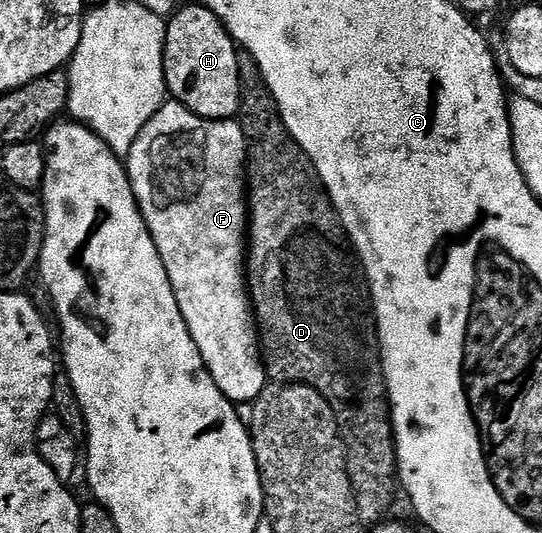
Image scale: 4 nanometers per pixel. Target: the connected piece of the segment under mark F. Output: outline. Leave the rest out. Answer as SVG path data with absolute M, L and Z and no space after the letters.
M169 99L165 101L154 119L140 133L134 143L134 147L128 152L126 158L128 177L132 181L132 190L136 196L136 202L140 205L140 213L144 216L144 222L152 233L154 243L160 252L164 266L168 271L168 278L174 287L178 305L186 319L186 325L200 351L200 357L204 360L208 374L214 379L214 383L225 393L228 400L233 403L240 401L255 402L269 384L268 374L264 371L262 360L262 346L260 335L252 307L252 299L246 276L246 238L250 233L250 190L248 188L248 137L244 133L244 126L239 120L207 121L194 111L190 111L181 101Z

